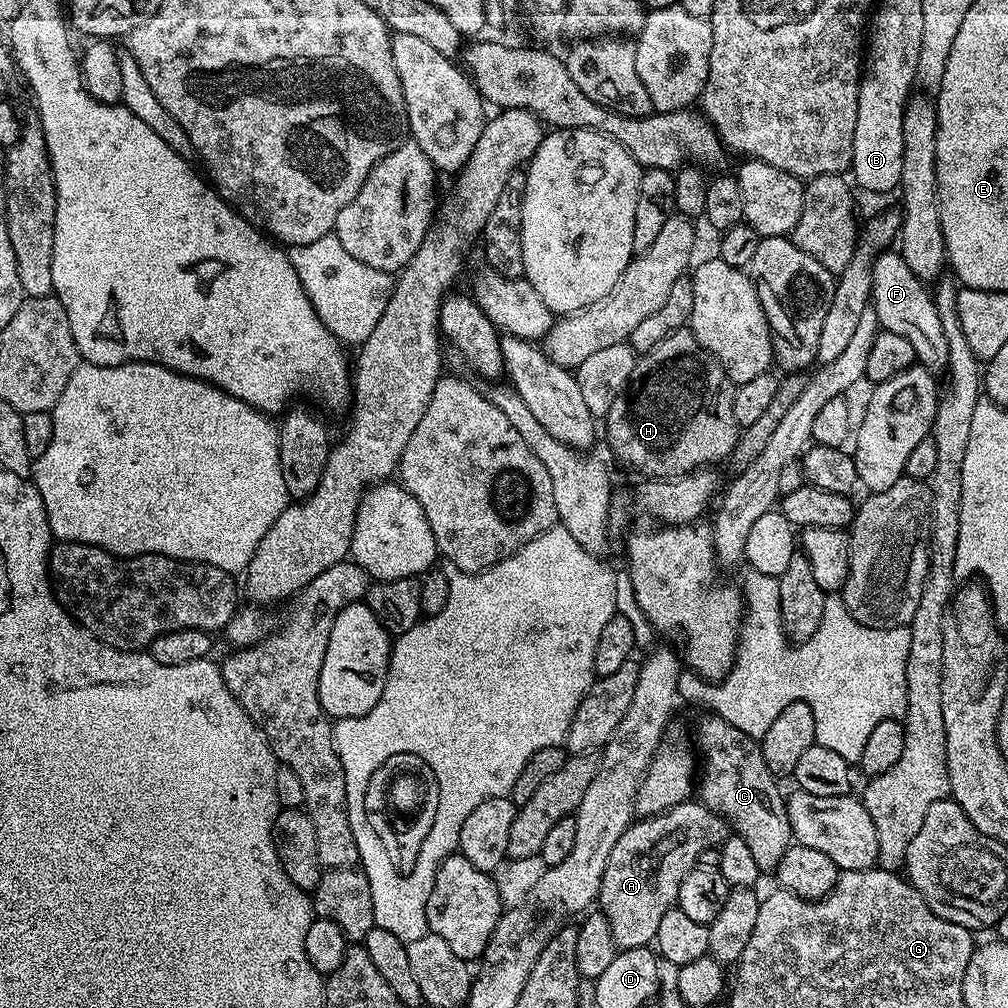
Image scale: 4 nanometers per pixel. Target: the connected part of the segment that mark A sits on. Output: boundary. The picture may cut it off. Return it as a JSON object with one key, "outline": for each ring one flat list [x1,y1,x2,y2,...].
{"outline":[[685,802,629,824,610,852,598,899,617,949,646,948,655,941,662,914,676,904,682,878,697,867,703,851,724,843,724,827,724,817,699,802]]}

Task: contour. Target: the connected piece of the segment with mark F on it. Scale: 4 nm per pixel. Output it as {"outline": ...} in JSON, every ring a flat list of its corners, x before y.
{"outline":[[885,250,875,257,876,264,871,265,872,293,871,311,875,312,879,327,890,334,906,338,914,346,917,361,929,370,947,369,948,347,946,332,942,330,942,318,938,318,933,293,926,289,925,281,912,273,910,266,900,257,899,251]]}

